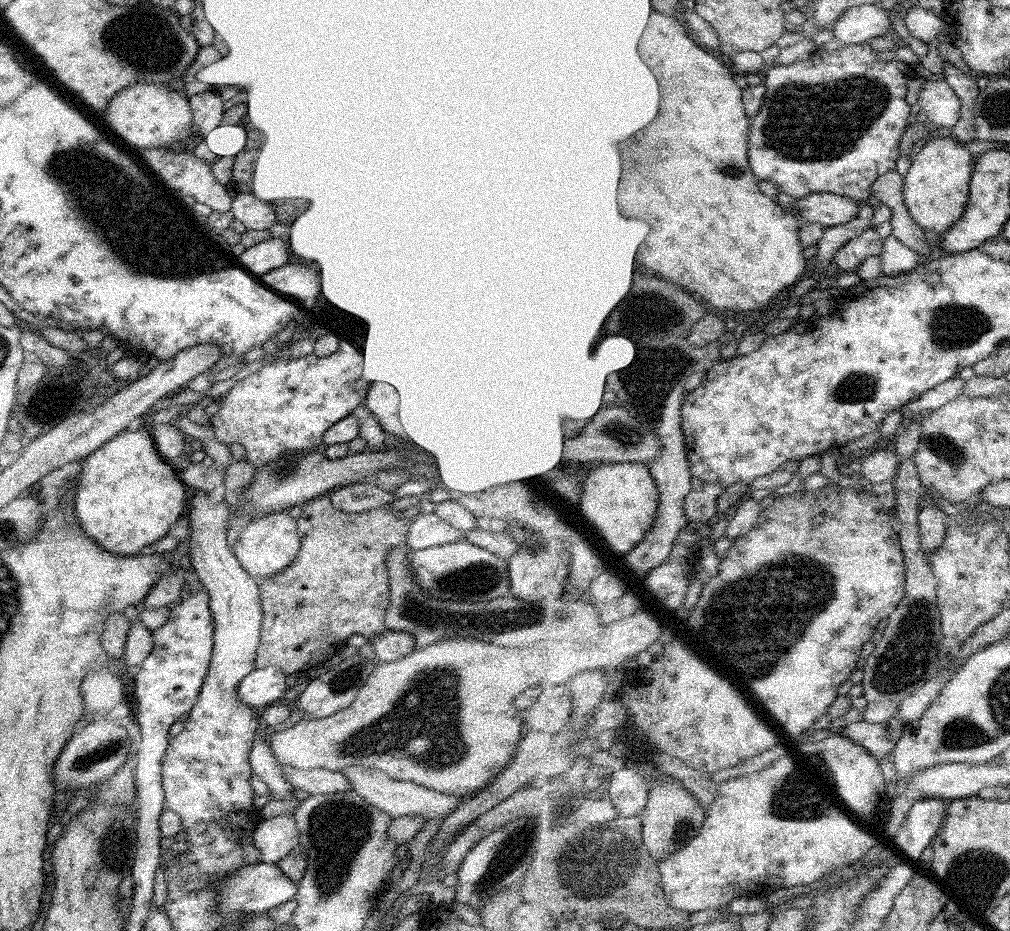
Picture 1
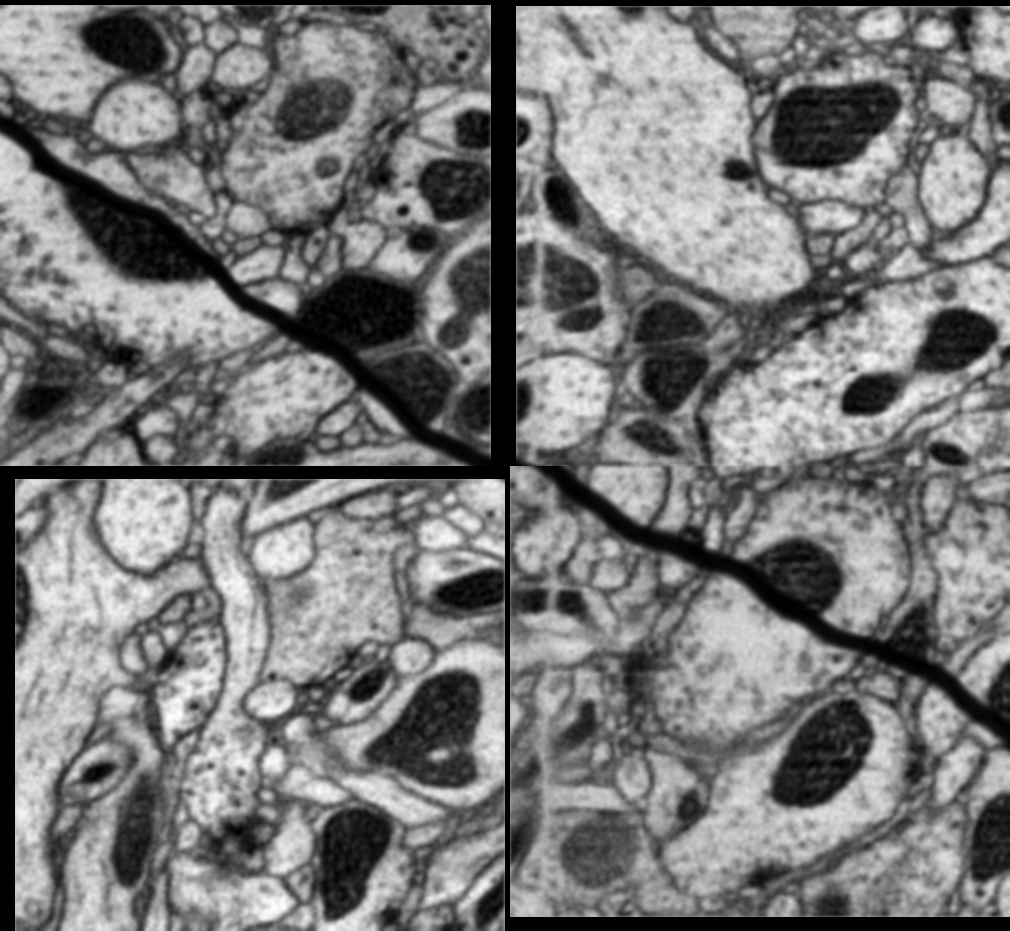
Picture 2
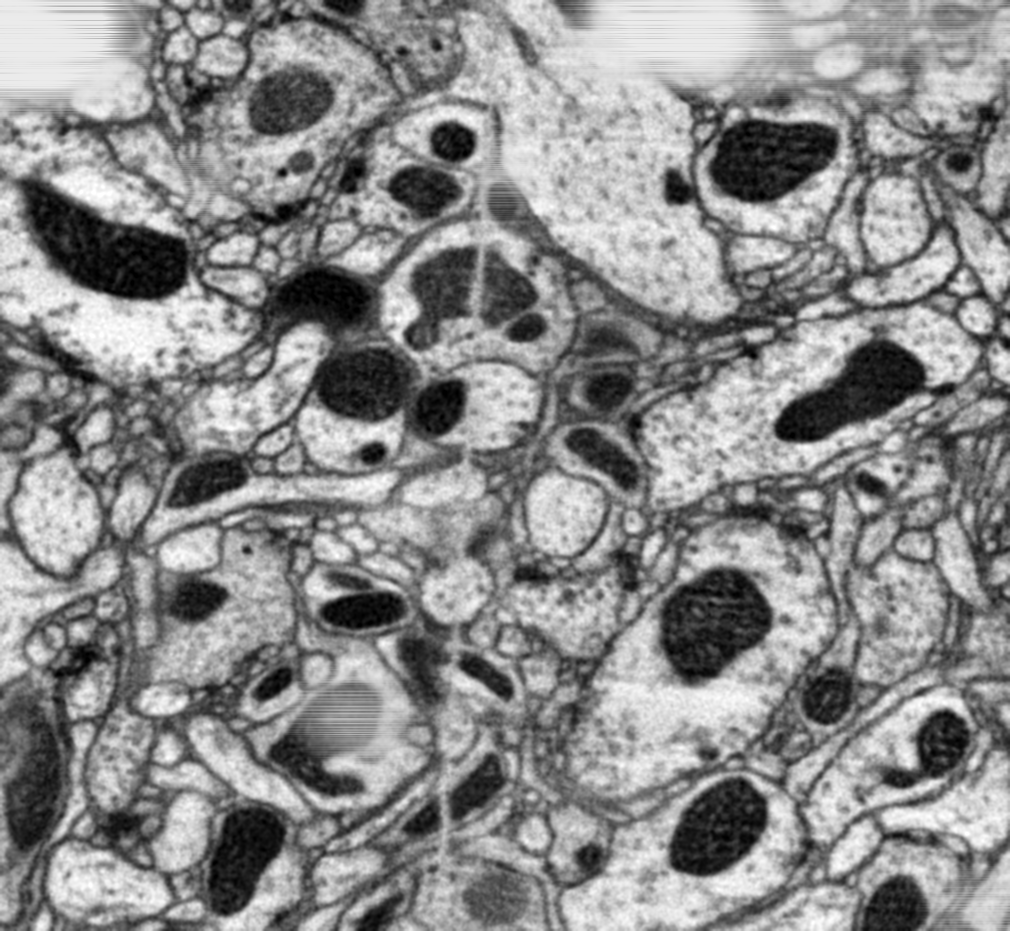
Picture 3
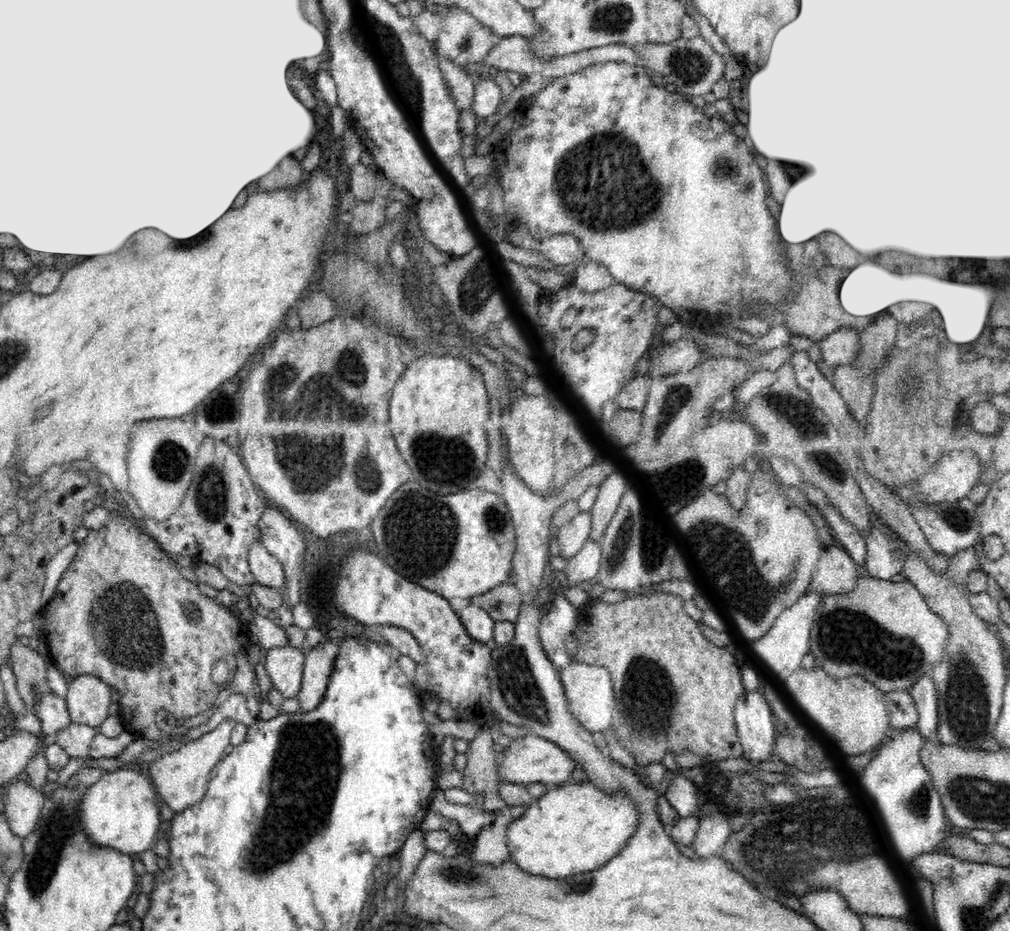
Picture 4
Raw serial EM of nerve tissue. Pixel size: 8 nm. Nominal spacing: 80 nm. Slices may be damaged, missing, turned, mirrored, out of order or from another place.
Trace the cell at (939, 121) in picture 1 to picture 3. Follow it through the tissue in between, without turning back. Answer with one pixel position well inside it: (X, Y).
(883, 137)

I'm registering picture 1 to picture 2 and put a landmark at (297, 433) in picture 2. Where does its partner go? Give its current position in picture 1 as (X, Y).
(307, 438)

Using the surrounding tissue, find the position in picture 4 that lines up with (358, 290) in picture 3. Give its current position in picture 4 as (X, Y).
(322, 548)

